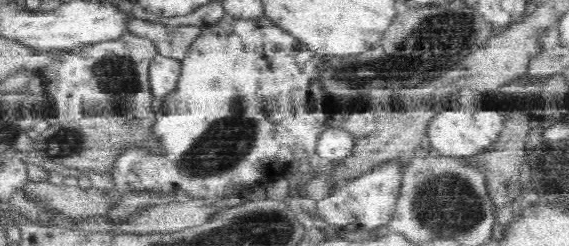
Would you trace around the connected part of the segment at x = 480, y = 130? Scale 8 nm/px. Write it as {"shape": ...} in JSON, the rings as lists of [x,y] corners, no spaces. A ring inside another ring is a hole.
{"shape":[[[455,107],[455,109],[444,109],[437,114],[428,125],[428,146],[434,147],[441,156],[468,159],[469,155],[485,152],[500,136],[503,131],[503,117],[497,109],[481,109],[481,107]]]}

